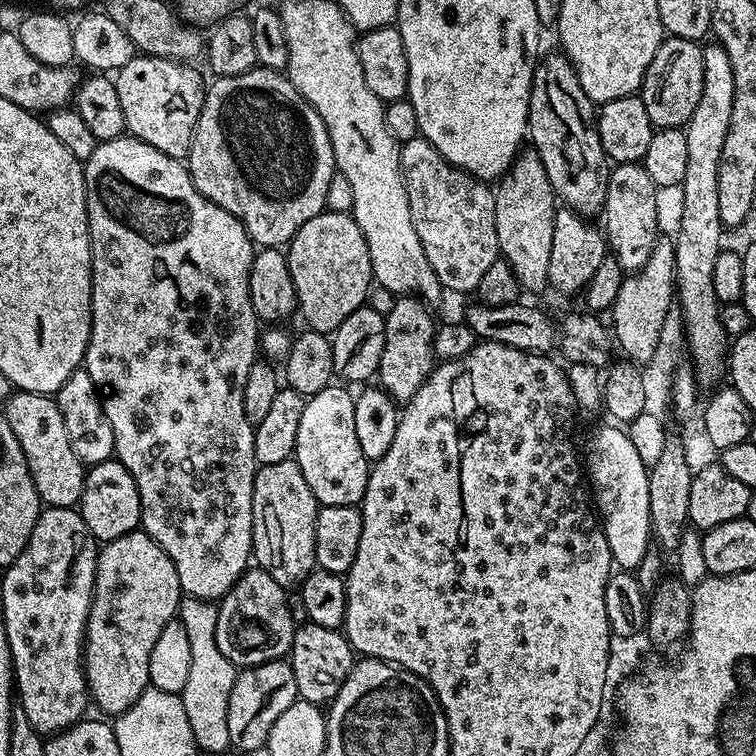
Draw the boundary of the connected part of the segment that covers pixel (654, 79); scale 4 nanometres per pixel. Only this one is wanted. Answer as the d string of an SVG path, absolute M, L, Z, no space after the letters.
M677 36L665 39L654 54L640 85L639 97L644 101L646 114L650 114L653 129L684 128L702 98L704 77L704 48L695 40L683 40Z

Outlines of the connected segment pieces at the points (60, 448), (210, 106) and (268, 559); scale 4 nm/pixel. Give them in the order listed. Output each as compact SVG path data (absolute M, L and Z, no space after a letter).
M16 390L3 405L2 415L10 422L10 430L14 430L18 446L22 446L22 454L28 463L36 493L40 495L41 505L49 508L76 508L84 489L86 468L66 438L66 422L62 422L62 414L55 399L42 392Z
M216 78L207 85L204 93L204 105L196 123L196 133L192 135L192 149L188 152L186 161L192 185L207 200L212 200L237 216L257 245L287 245L289 241L284 237L284 224L272 224L272 220L268 220L268 216L280 216L280 208L284 208L284 204L280 204L280 200L272 200L272 196L264 196L264 192L252 184L252 176L244 172L244 164L240 164L240 156L236 156L232 140L228 140L228 128L224 128L224 108L220 108L220 104L224 104L224 96L232 96L228 88L232 88L232 84L224 84Z
M295 459L262 464L256 469L252 495L252 555L255 563L286 590L299 585L317 567L318 505Z

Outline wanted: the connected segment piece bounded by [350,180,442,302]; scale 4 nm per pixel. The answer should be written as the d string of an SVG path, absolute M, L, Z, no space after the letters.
M388 180L384 182L384 190L368 190L358 204L352 204L350 212L366 238L375 283L388 292L396 292L392 294L415 294L425 301L439 301L440 280L426 258L426 250L422 250L422 242L415 238L404 240L404 235L410 232L410 202L406 198L406 188L398 188Z

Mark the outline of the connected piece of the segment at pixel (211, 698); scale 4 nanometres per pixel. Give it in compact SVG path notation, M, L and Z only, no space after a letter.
M185 595L181 599L178 618L186 626L190 637L190 678L182 693L186 706L186 718L190 718L190 730L196 739L197 749L208 752L229 751L230 730L226 726L226 714L230 702L230 690L236 681L237 665L228 661L226 654L218 650L215 603Z

